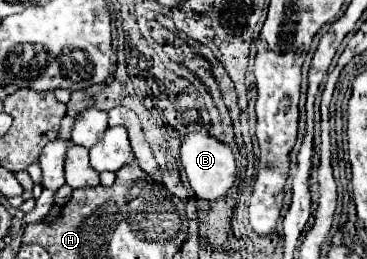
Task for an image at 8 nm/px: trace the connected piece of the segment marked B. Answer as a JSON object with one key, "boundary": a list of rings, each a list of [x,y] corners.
{"boundary":[[[189,133],[185,137],[185,141],[181,143],[181,163],[187,173],[189,185],[193,187],[193,191],[199,199],[217,201],[217,199],[225,197],[237,179],[237,165],[235,165],[235,155],[233,155],[231,147],[217,141],[211,135]]]}

